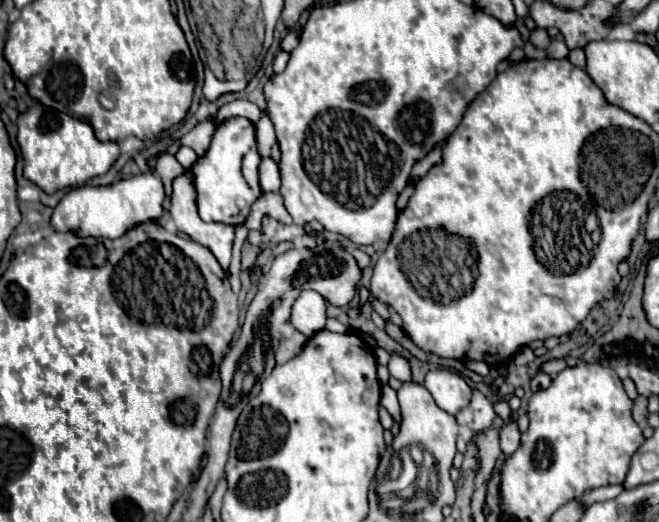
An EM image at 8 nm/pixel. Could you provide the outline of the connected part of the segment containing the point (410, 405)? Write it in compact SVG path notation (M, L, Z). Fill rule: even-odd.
M402 382L402 386L396 390L396 394L398 394L398 402L400 402L402 424L400 424L398 436L394 437L392 449L399 451L403 447L418 443L432 456L436 456L436 466L440 472L440 492L444 492L444 498L446 498L444 504L452 506L456 500L456 490L454 490L454 482L450 480L450 468L452 468L452 460L456 454L456 438L458 438L460 426L456 424L454 416L450 416L448 412L444 412L436 406L430 392L422 384Z

